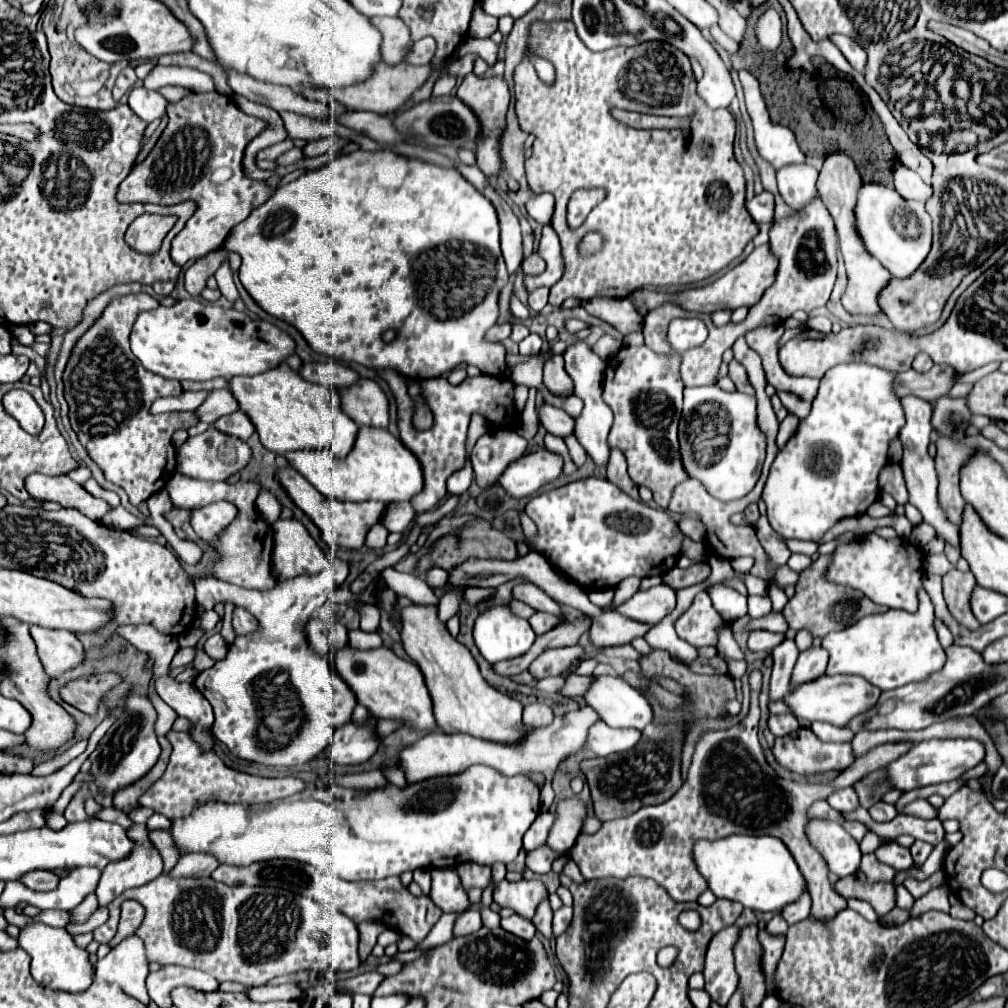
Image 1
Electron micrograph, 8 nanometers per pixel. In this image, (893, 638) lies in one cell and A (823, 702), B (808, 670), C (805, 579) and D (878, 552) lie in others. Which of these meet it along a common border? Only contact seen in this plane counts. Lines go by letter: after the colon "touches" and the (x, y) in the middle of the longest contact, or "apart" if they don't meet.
A: touches (856, 675)
B: touches (827, 657)
C: touches (853, 624)
D: touches (908, 611)

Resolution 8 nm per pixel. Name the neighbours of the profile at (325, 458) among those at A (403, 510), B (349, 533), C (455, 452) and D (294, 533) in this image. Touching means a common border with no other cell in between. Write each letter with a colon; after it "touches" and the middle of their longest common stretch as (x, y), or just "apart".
A: touches (399, 501)
B: touches (329, 498)
C: touches (418, 462)
D: apart

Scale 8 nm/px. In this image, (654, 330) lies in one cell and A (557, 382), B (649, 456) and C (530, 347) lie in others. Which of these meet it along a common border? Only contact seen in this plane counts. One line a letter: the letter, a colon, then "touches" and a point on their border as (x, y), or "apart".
A: apart
B: touches (654, 351)
C: apart

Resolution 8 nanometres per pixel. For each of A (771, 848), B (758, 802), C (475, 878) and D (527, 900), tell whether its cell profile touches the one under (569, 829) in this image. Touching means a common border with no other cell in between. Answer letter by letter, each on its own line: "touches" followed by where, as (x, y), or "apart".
A: apart
B: touches (575, 841)
C: apart
D: apart

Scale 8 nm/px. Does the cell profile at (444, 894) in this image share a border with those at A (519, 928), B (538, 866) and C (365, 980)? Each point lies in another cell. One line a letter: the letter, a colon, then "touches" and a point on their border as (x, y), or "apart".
A: apart
B: apart
C: apart

